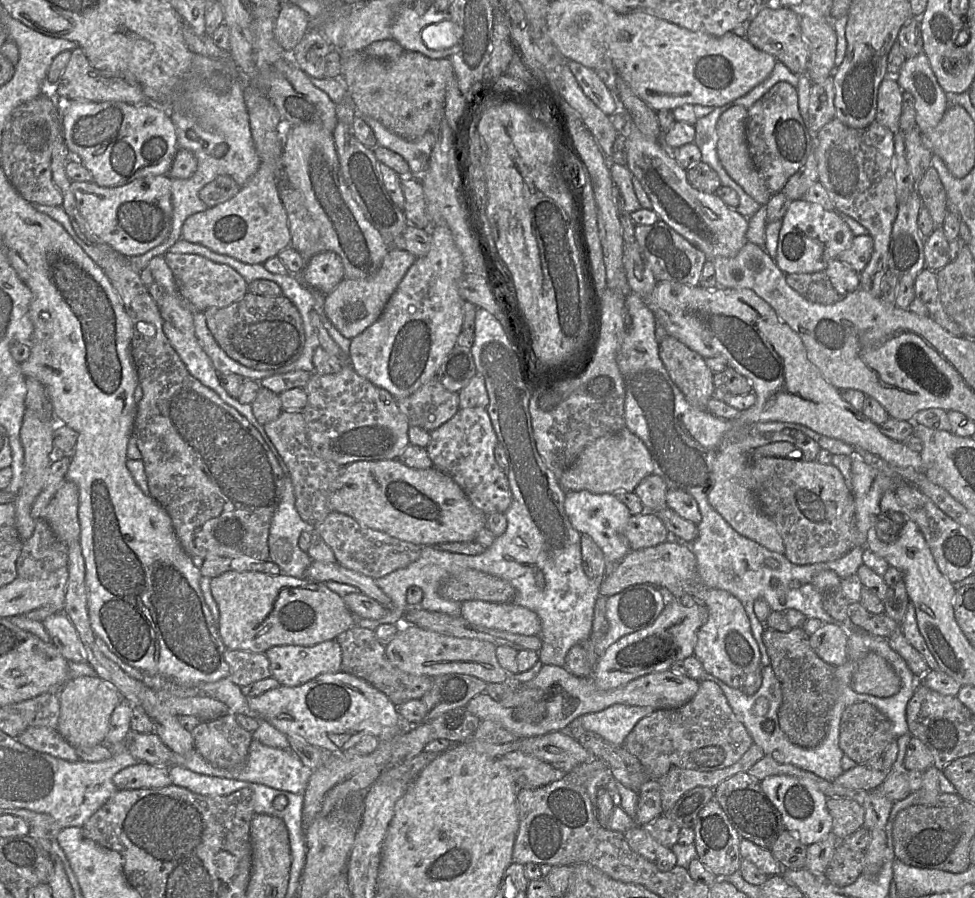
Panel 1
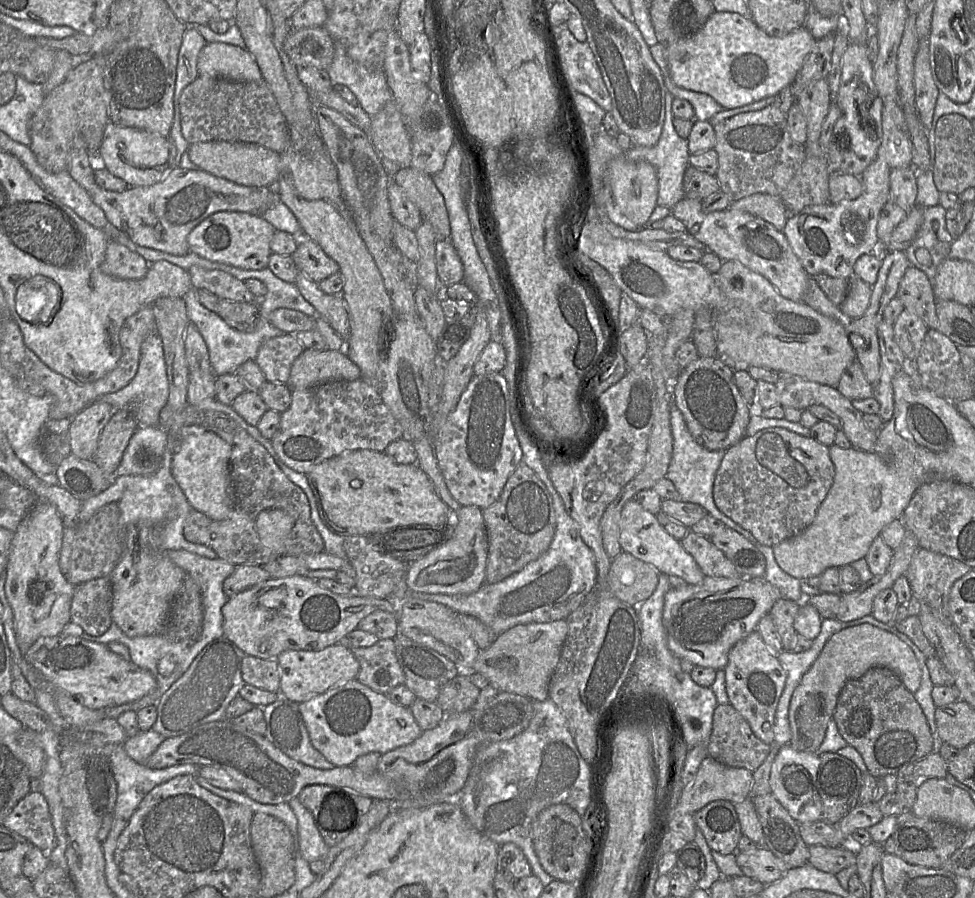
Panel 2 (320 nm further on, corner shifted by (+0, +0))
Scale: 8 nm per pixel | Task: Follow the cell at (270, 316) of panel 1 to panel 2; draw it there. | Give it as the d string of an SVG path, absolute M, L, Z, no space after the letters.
M197 289L197 297L205 308L219 315L237 331L251 332L258 323L260 310L257 301L231 301L220 298L205 289Z

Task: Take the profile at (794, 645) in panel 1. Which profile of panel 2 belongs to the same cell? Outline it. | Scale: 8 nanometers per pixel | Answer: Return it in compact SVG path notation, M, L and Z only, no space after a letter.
M779 598L768 613L774 622L784 651L791 651L794 647L794 638L797 634L794 620L798 608L795 601Z

